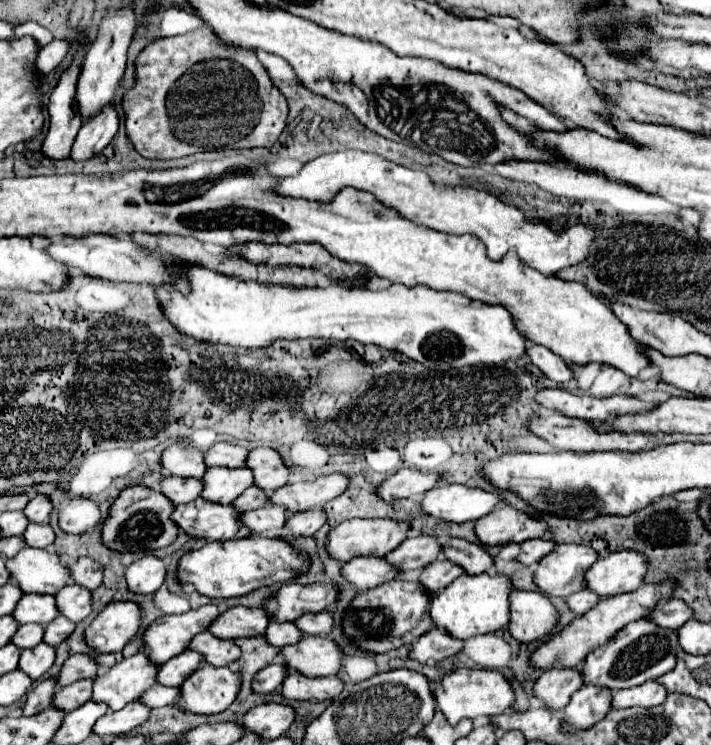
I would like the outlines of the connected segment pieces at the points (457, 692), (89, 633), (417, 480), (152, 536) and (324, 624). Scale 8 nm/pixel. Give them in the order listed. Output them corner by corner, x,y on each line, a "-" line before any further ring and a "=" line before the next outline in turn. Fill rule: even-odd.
456,669
444,675
438,689
434,689
436,705
446,715
450,725
456,725
460,719
476,719
476,717
496,717
502,715
504,709
512,707
516,701
516,693
510,681
492,669
=
112,601
86,629
86,643
100,653
122,651
122,647
136,637
138,629
140,607
134,601
=
400,469
392,477
388,477
382,487
378,489
378,495
382,499
422,499
422,495
436,487
436,483
442,481
440,473
422,473
416,469
=
134,485
128,487
120,493
120,497
112,503
110,507
110,515
102,525
102,541
116,551
122,553
136,553
140,549
160,549
160,547
168,547
176,541
180,527
172,521
172,513
174,513
174,505
170,503
170,499
166,499
164,493
154,491
146,485
=
320,611
320,613
302,615
302,619
298,619
296,623
308,635
330,635
334,627
334,617
330,611

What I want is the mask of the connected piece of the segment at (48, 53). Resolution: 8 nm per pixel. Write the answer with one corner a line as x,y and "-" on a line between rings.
68,39
52,41
38,55
38,71
44,73
44,75
48,75
50,71
54,71
64,61
64,57
66,57
68,51
70,51
70,41

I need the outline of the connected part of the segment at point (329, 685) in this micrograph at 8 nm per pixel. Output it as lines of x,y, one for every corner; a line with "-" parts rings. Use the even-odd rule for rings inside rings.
288,671
282,695
296,701
326,701
342,693
346,683
338,677
306,677
298,671

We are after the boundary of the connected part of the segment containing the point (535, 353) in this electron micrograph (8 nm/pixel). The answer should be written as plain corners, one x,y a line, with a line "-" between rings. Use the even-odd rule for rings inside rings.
532,345
528,351
528,357
554,383
566,383
574,377
570,365
558,359
558,355
554,355
552,351
546,351
546,347
542,345

